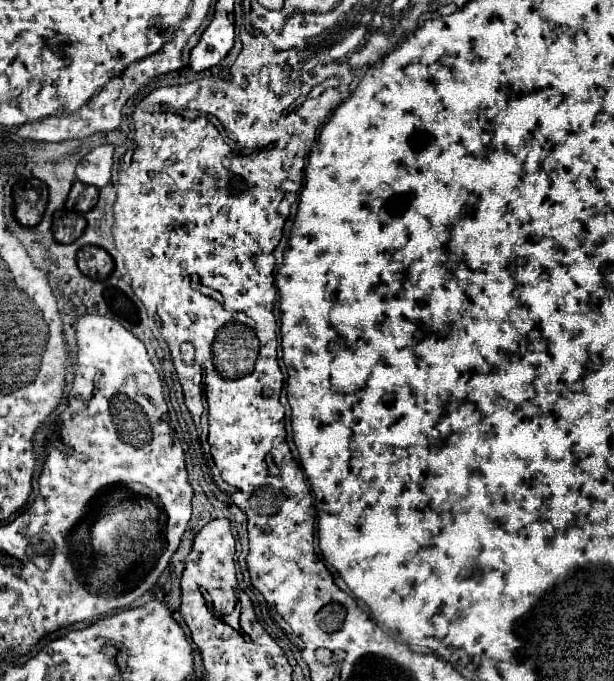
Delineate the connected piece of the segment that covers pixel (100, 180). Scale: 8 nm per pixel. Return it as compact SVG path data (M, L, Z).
M101 145L83 157L83 161L77 165L77 177L87 185L105 187L111 181L111 167L113 167L113 147Z

